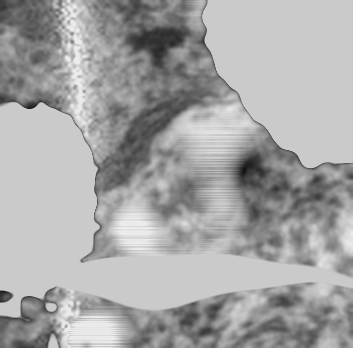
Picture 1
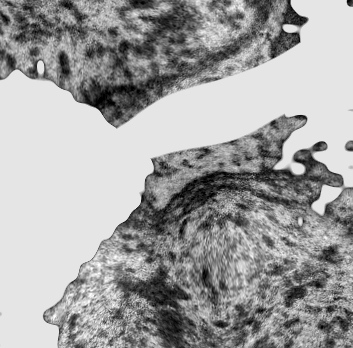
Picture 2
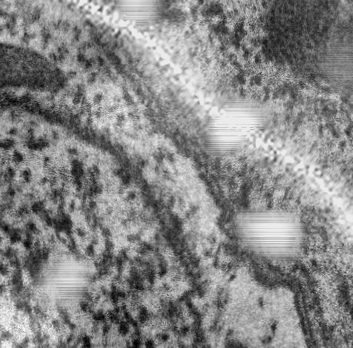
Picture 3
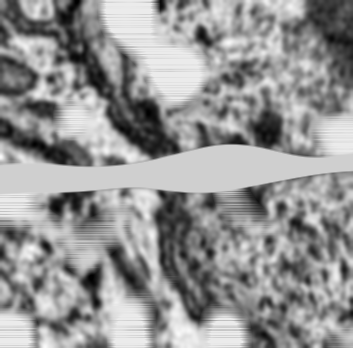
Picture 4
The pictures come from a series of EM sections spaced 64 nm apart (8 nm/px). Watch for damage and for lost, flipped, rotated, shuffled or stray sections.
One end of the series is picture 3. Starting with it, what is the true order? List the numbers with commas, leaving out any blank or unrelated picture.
3, 1, 2, 4

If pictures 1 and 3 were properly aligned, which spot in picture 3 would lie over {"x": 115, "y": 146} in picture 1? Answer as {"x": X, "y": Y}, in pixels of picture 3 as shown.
{"x": 195, "y": 126}

